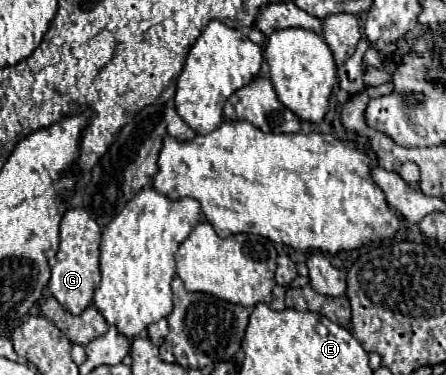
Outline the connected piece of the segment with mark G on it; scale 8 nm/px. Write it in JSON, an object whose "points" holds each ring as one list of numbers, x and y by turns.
{"points":[[84,208,66,210,60,222,58,252,49,260,51,276,48,280,48,290,70,314,82,314,88,306,92,306,94,290,100,284,98,246,100,246,100,226,96,224,96,220,92,220]]}

